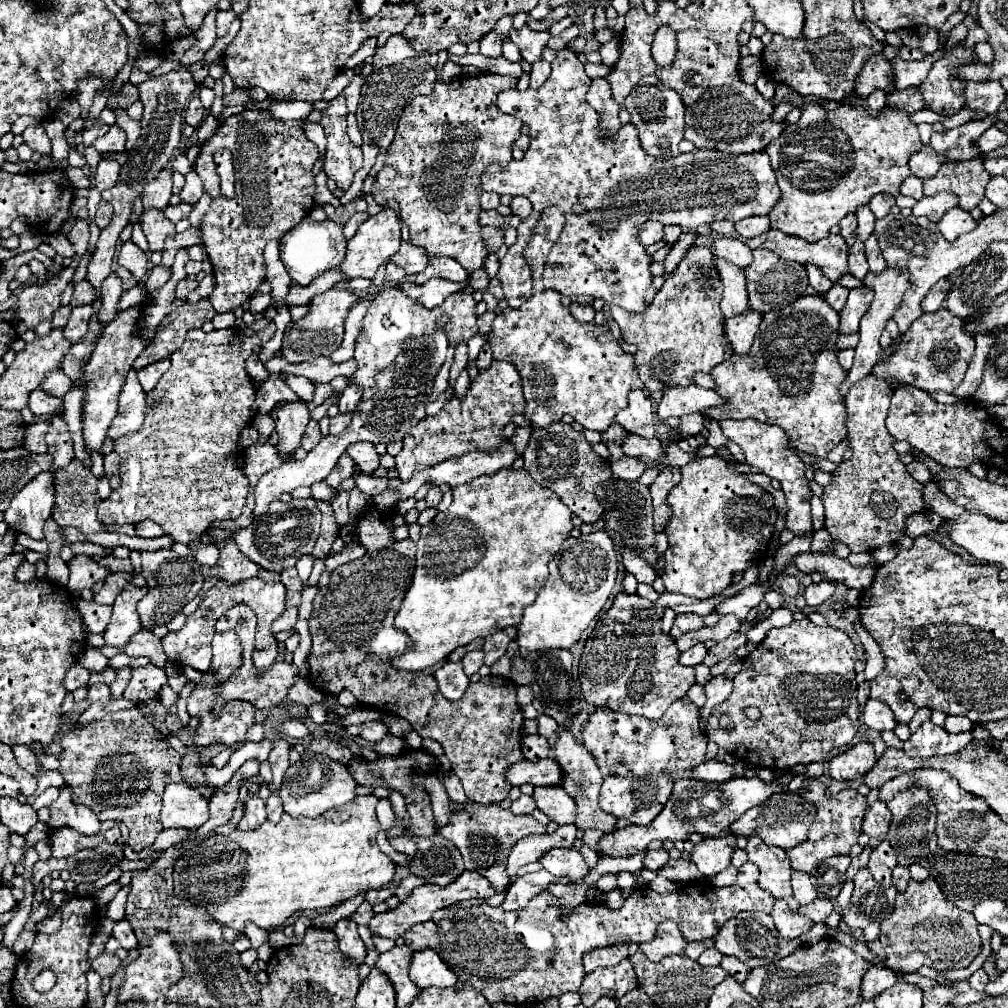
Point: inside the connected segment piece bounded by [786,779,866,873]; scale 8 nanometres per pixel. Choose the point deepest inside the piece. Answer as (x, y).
(836, 828)

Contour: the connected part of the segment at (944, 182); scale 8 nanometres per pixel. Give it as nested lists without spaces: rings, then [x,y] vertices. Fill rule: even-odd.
[[[978,157],[962,163],[944,163],[934,177],[924,179],[924,195],[932,197],[948,191],[960,199],[958,207],[972,211],[984,199],[984,189],[990,177],[992,175],[982,167]]]

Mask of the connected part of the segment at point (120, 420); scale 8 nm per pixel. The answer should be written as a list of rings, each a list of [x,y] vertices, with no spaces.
[[[130,369],[126,383],[122,387],[122,393],[120,393],[118,415],[114,417],[114,421],[108,429],[108,435],[112,439],[116,439],[120,435],[138,431],[144,421],[144,409],[146,409],[146,393],[136,377],[136,371]]]

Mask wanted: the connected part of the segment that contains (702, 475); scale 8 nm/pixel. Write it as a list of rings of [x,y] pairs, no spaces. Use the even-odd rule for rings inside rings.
[[[712,455],[704,459],[692,459],[688,465],[682,467],[680,483],[666,497],[666,503],[670,507],[670,517],[664,527],[664,533],[668,535],[670,545],[664,553],[664,571],[660,579],[664,581],[668,593],[708,599],[722,593],[732,583],[734,573],[746,571],[748,567],[762,563],[764,559],[762,555],[772,539],[778,511],[774,507],[772,493],[752,483],[746,473],[740,473],[736,469],[738,465],[740,461],[736,461],[734,457],[726,461],[724,457]]]

